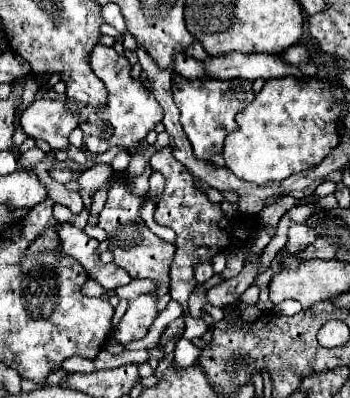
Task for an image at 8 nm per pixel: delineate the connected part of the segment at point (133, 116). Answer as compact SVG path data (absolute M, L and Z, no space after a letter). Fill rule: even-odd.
M96 45L96 49L92 51L90 67L94 75L102 79L108 89L108 105L94 109L94 107L82 107L80 103L68 99L72 109L78 109L80 113L80 129L84 133L84 143L88 151L106 153L112 147L120 147L126 151L134 149L148 135L148 131L152 131L162 121L164 117L162 107L140 79L132 79L128 59L118 55L112 47Z

